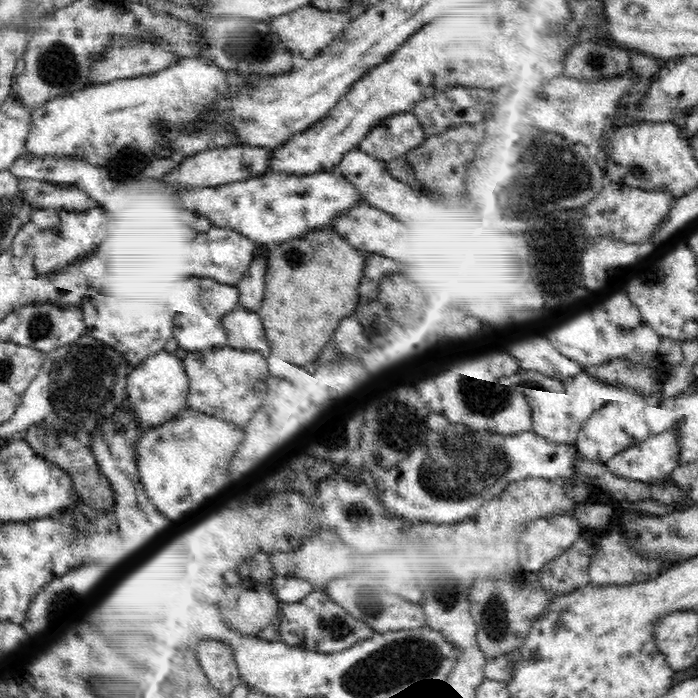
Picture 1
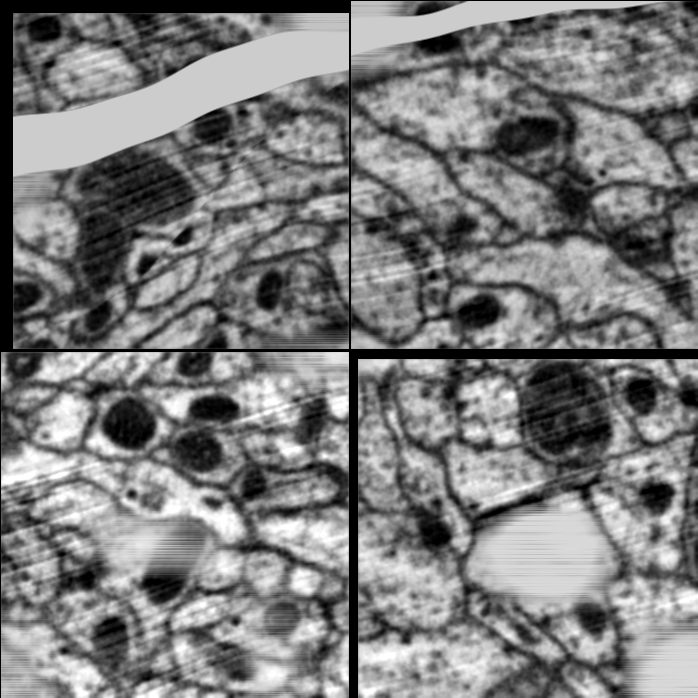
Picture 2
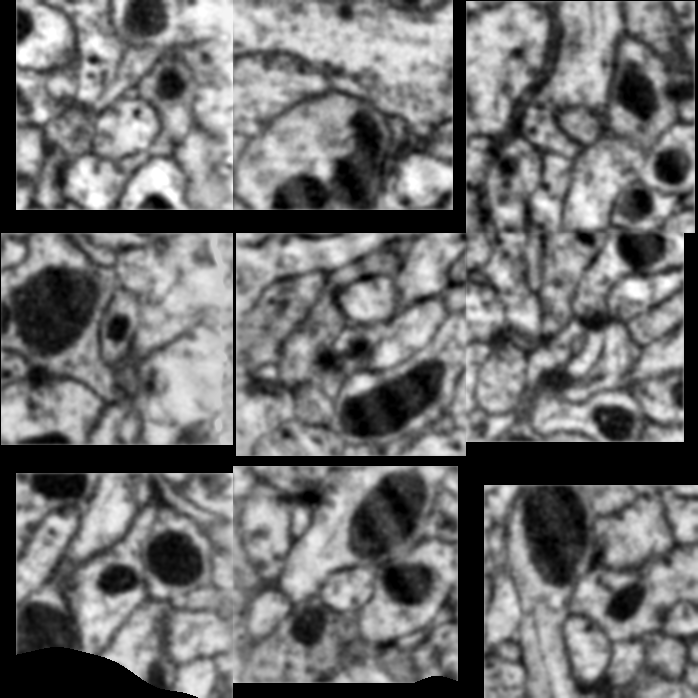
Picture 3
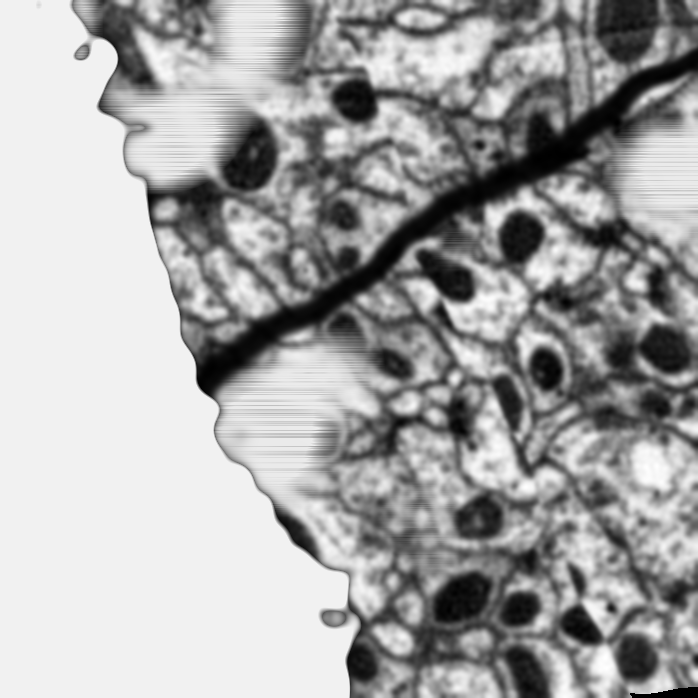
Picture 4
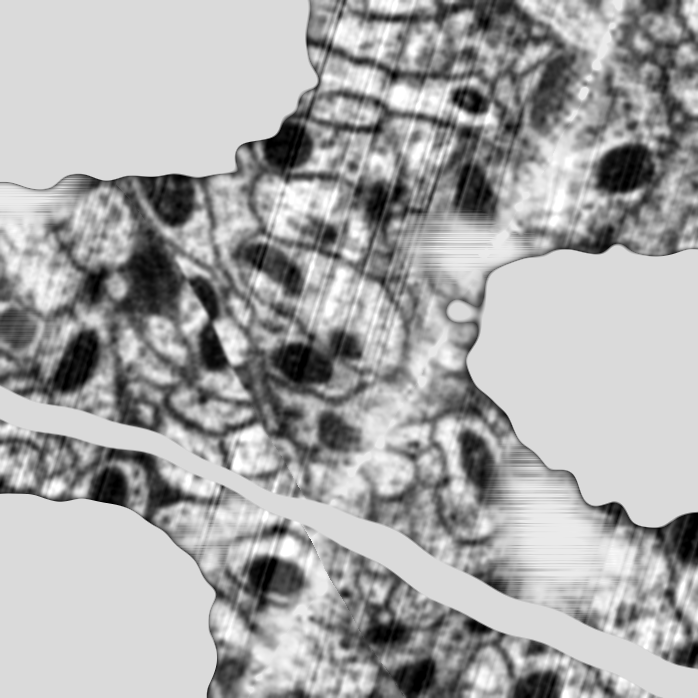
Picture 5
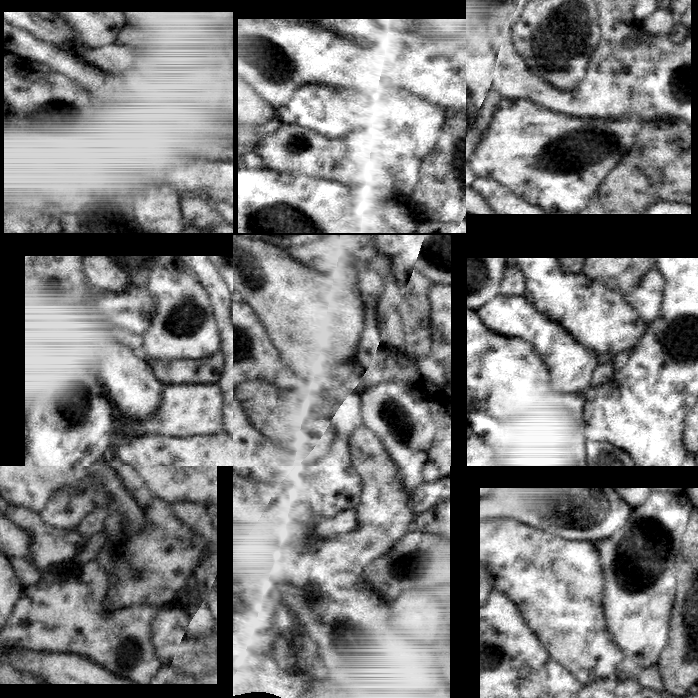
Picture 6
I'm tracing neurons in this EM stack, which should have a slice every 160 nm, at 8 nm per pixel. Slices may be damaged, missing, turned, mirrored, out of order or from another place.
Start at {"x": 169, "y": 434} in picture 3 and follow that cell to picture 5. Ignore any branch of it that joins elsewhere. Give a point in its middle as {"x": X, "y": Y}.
{"x": 475, "y": 501}

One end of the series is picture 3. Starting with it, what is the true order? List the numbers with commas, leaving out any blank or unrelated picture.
3, 4, 5, 6, 2, 1

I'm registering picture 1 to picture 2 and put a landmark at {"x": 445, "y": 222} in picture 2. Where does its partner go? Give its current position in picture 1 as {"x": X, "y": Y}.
{"x": 243, "y": 216}

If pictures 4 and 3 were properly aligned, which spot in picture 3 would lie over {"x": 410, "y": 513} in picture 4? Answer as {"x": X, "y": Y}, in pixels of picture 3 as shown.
{"x": 259, "y": 473}

